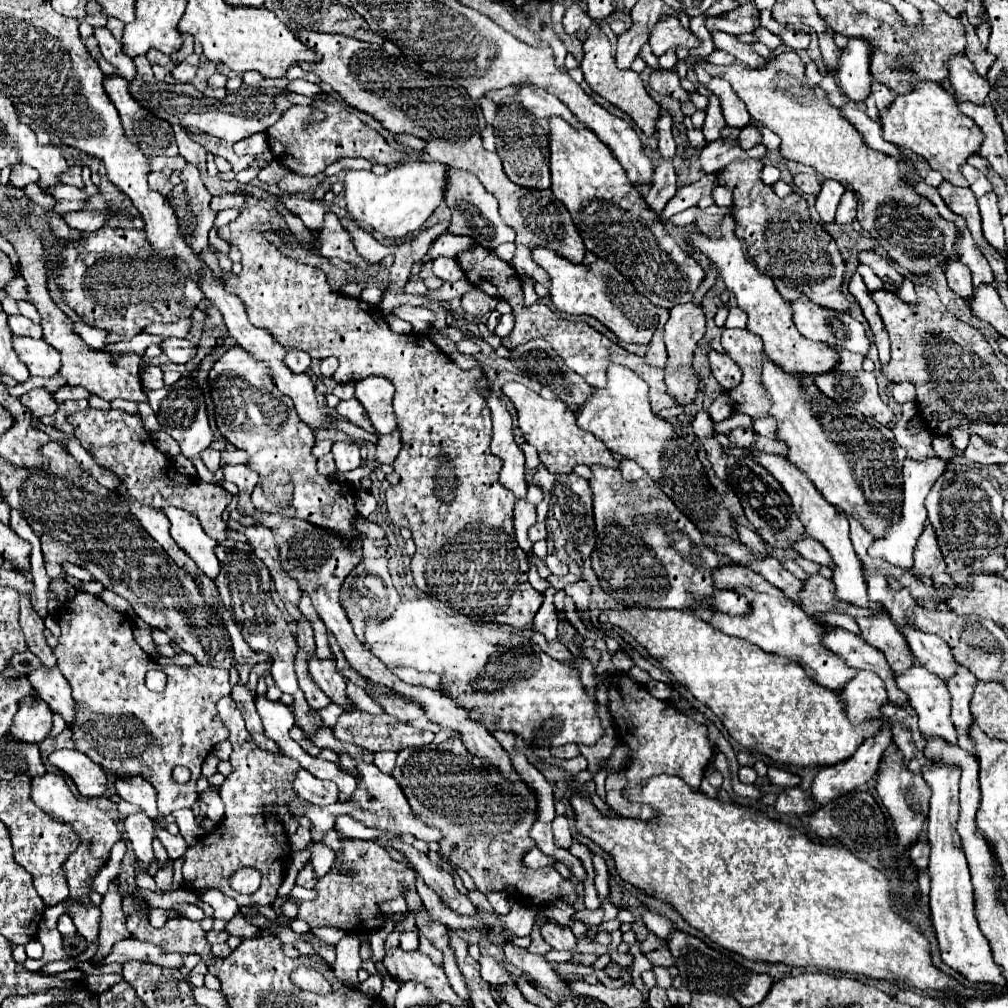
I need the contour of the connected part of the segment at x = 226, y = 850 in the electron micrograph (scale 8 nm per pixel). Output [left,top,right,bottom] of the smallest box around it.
[183,697,301,905]

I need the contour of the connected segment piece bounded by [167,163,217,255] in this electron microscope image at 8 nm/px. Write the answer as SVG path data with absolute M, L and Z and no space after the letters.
M187 163L179 177L181 183L173 187L167 199L179 217L187 245L195 255L201 255L209 249L209 231L213 229L217 213L209 207L211 193L201 183L201 171L193 163Z

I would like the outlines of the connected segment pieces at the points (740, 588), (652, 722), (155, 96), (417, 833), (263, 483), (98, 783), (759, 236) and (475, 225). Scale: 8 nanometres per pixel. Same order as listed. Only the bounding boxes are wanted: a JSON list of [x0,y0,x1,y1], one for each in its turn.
[[697,565,855,691],[605,675,713,819],[129,57,291,145],[295,727,443,843],[209,347,361,543],[49,749,107,797],[719,159,849,313],[445,169,513,249]]

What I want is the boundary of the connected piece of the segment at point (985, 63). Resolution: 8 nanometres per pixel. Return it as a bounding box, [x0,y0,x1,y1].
[961,17,993,77]

